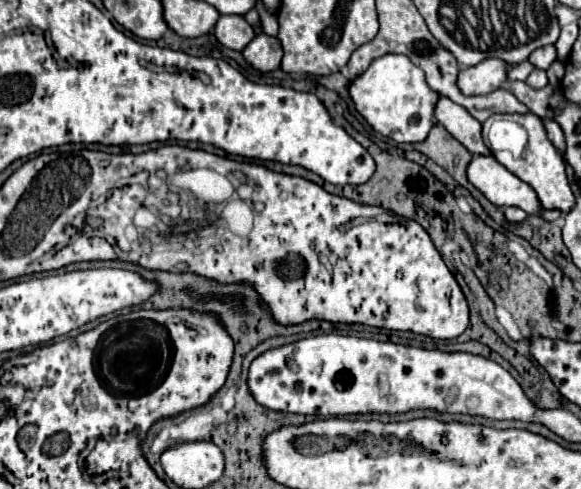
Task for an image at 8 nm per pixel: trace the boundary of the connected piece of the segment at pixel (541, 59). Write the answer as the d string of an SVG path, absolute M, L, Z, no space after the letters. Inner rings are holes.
M547 45L547 47L539 47L539 51L533 51L529 55L529 63L537 69L547 69L553 61L555 61L557 53L555 53L555 47L553 45Z

